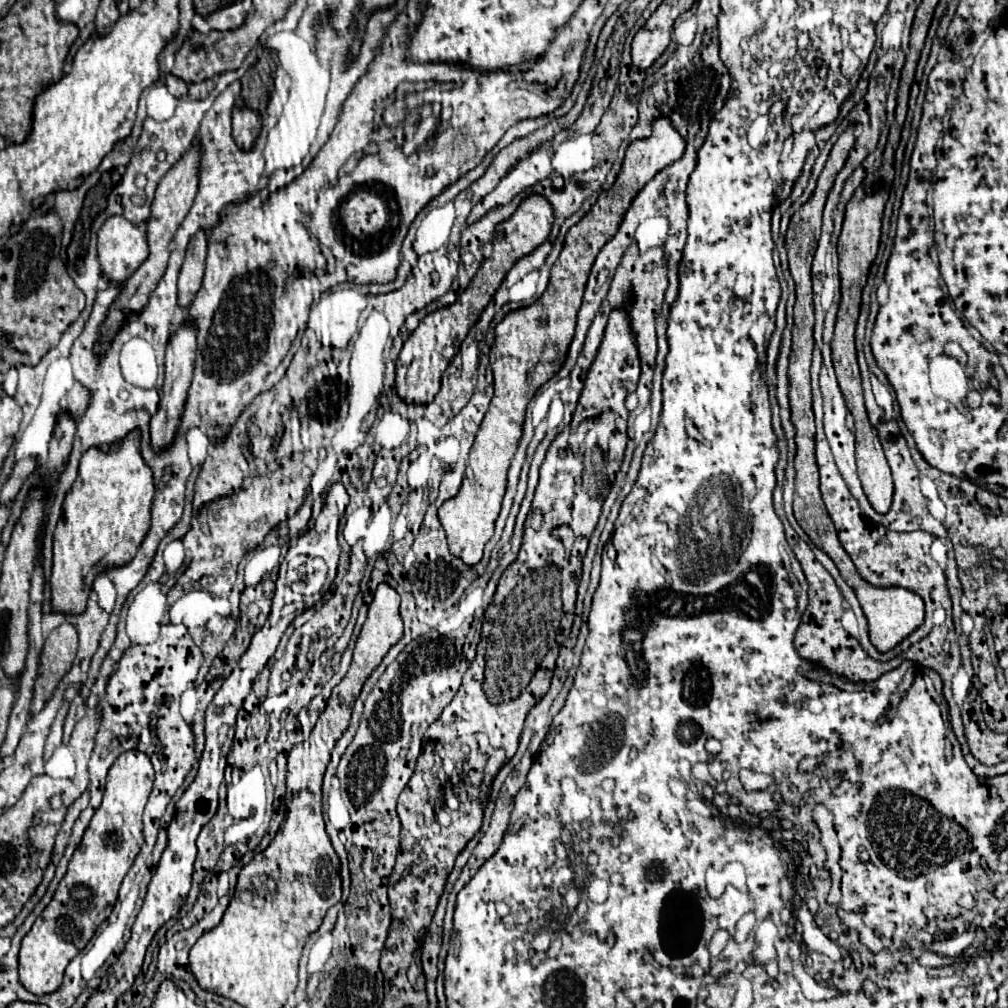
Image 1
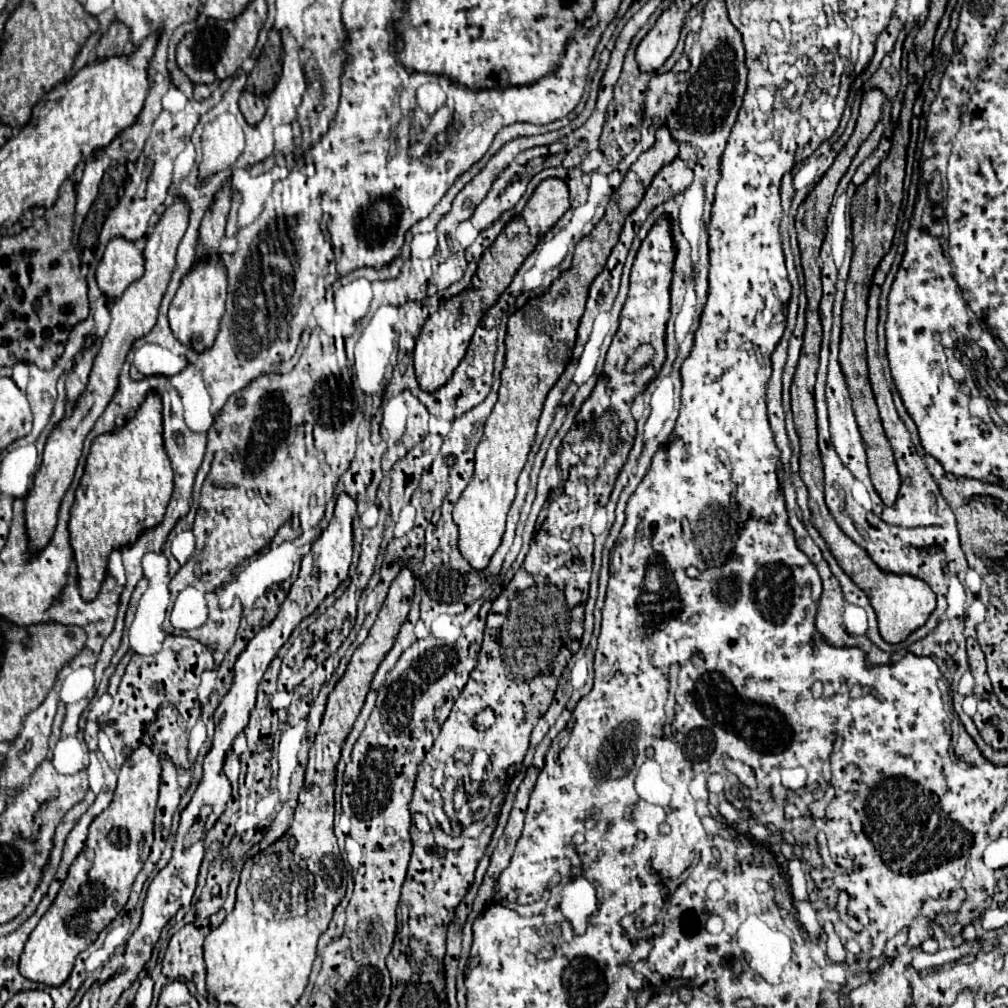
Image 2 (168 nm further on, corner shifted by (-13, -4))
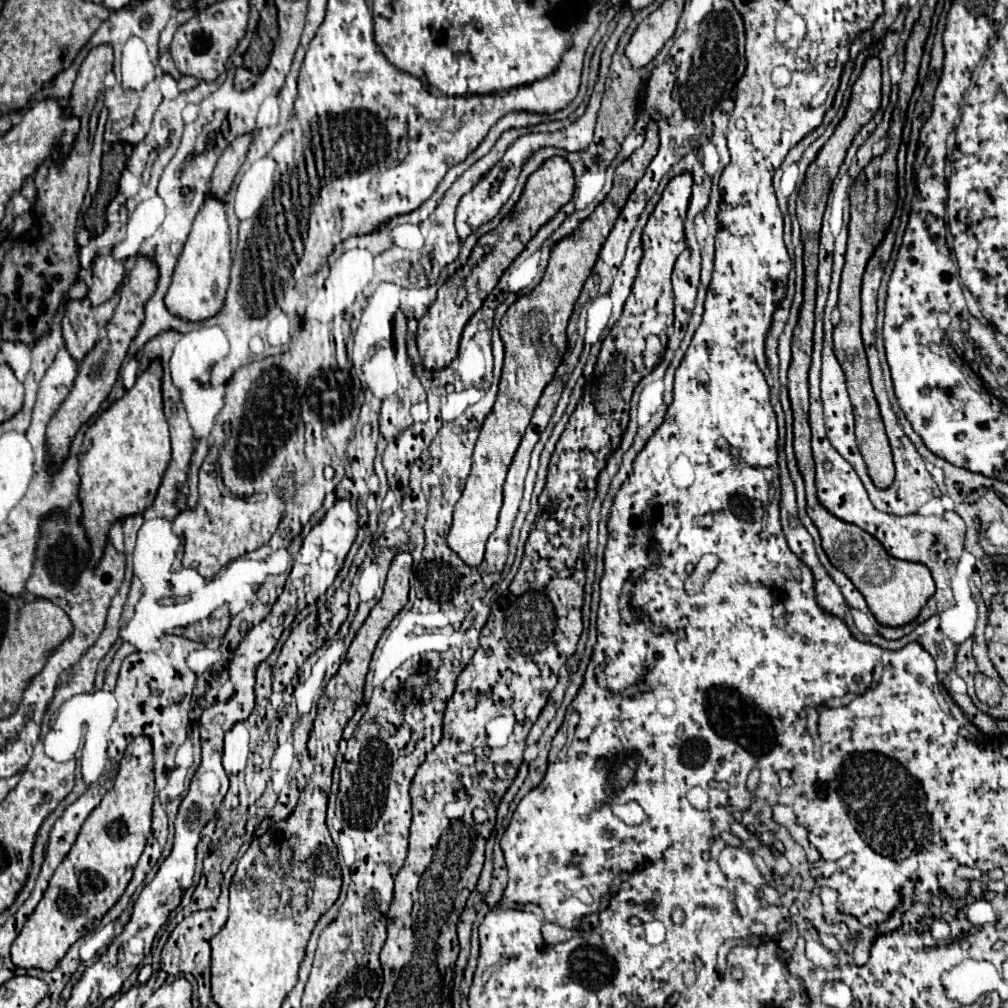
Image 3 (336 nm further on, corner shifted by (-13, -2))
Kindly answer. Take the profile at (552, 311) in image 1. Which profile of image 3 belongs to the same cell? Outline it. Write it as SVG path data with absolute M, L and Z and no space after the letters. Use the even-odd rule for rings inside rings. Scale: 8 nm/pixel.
M650 122L646 128L644 146L638 148L630 158L626 158L616 168L614 186L612 186L610 194L606 196L606 200L592 212L592 216L588 220L584 220L578 226L574 236L570 236L554 246L542 282L530 294L520 296L502 318L500 336L504 342L506 358L504 358L504 370L502 370L498 398L496 398L492 412L488 414L488 418L482 424L478 442L474 446L472 470L470 470L470 476L462 490L462 496L454 506L454 522L448 532L448 546L468 566L480 566L480 562L484 560L486 542L488 542L490 534L496 530L498 514L502 508L504 478L514 460L514 454L524 436L524 430L530 424L532 412L534 412L544 388L552 382L556 368L560 366L562 356L566 352L566 344L568 344L566 328L568 328L568 320L574 310L574 304L584 288L584 282L592 274L598 254L600 254L610 230L614 228L628 196L636 188L638 180L644 176L652 158L658 154L658 148L660 148L658 124Z

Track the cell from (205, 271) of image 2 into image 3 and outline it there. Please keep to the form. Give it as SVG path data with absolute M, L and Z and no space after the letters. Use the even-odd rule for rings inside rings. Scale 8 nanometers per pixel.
M206 198L202 210L198 212L188 242L178 258L172 284L166 292L166 308L188 322L204 322L216 316L226 298L226 290L230 284L230 232L226 222L226 204L214 198Z

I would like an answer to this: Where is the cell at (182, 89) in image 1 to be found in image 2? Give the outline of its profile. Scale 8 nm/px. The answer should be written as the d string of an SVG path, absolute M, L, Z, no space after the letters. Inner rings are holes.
M175 68L170 75L172 84L179 88L188 99L193 99L193 83L190 79L179 68Z

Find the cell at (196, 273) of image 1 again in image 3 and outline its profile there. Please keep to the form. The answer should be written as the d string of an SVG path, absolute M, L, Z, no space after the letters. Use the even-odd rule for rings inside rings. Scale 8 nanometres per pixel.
M246 134L246 136L236 138L232 144L228 144L228 148L222 152L222 156L220 156L220 160L214 168L208 196L222 200L222 202L226 200L226 194L228 194L228 190L230 190L234 178L236 178L236 172L244 164L250 142L252 142L252 136Z

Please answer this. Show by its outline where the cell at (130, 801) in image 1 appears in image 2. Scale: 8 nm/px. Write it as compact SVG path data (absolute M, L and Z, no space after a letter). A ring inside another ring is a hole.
M140 744L122 764L110 806L92 820L84 852L72 862L52 906L28 936L20 954L20 974L34 982L60 986L72 972L76 956L86 950L128 902L132 884L152 846L154 810L160 788L160 760Z

